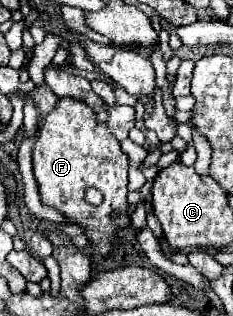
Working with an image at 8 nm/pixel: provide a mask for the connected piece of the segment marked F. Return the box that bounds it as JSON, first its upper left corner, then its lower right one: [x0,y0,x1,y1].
[32,96,130,262]

